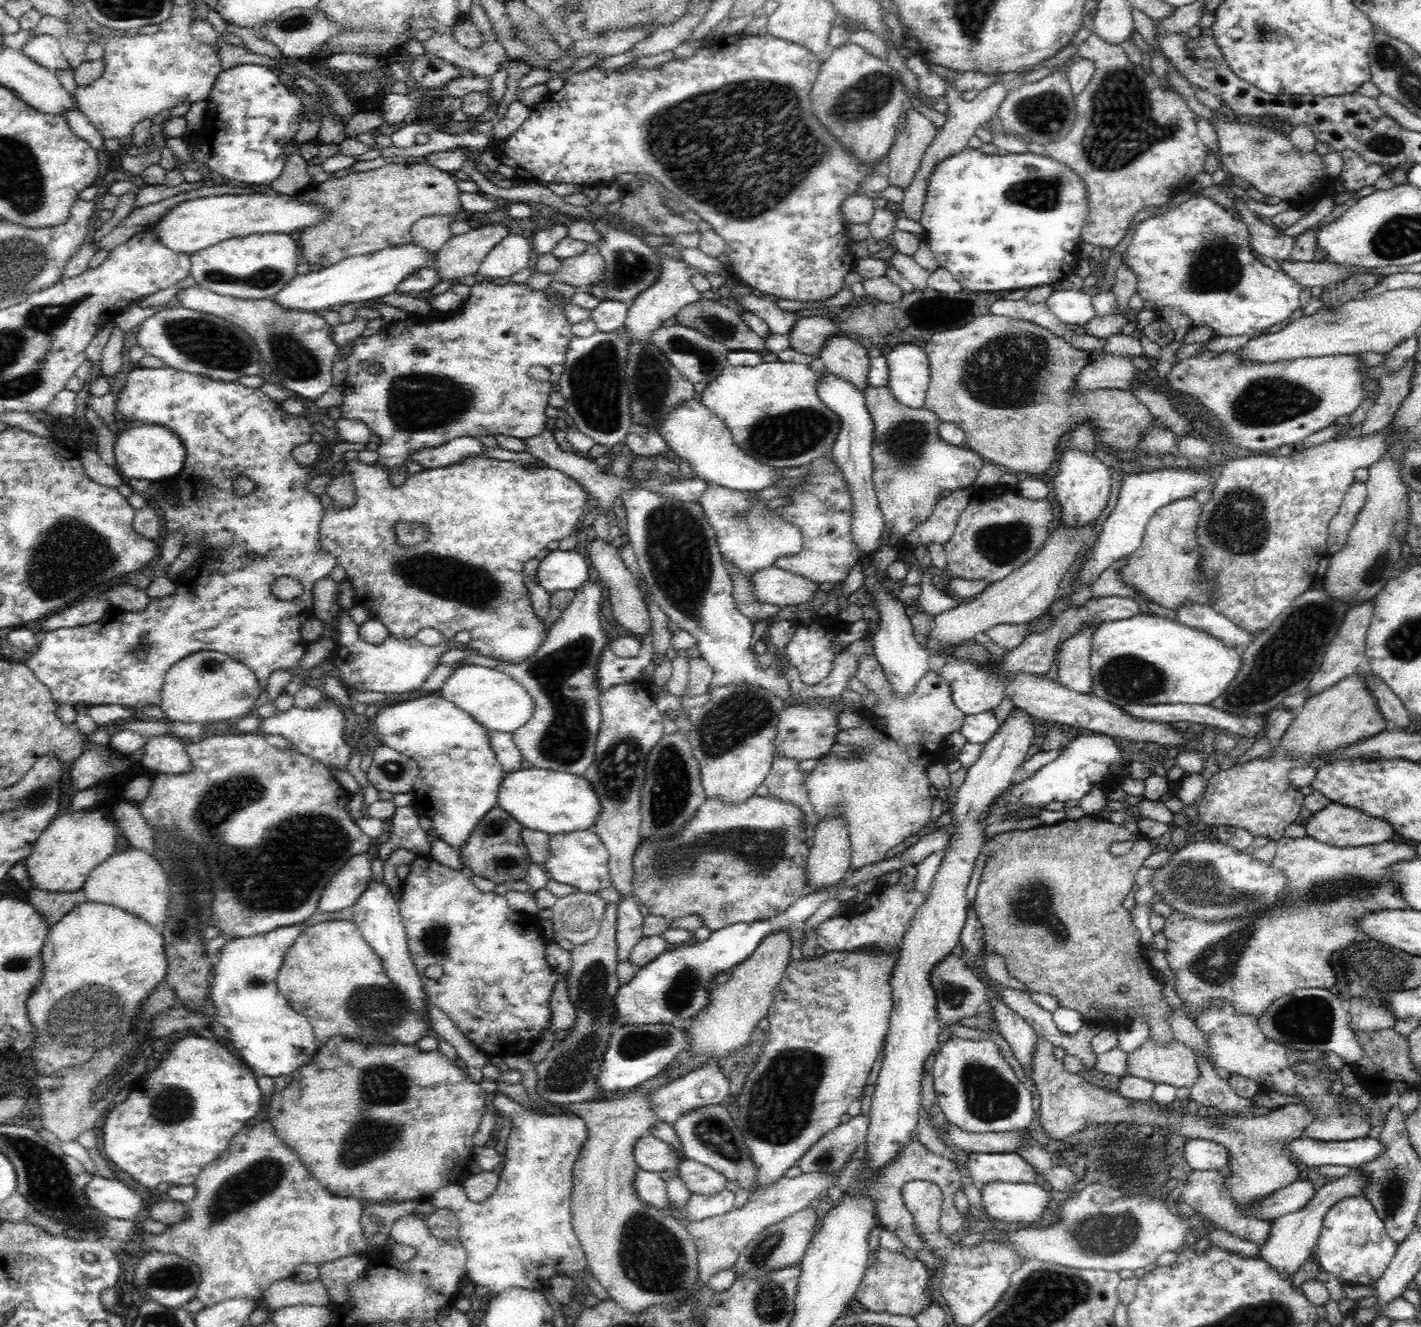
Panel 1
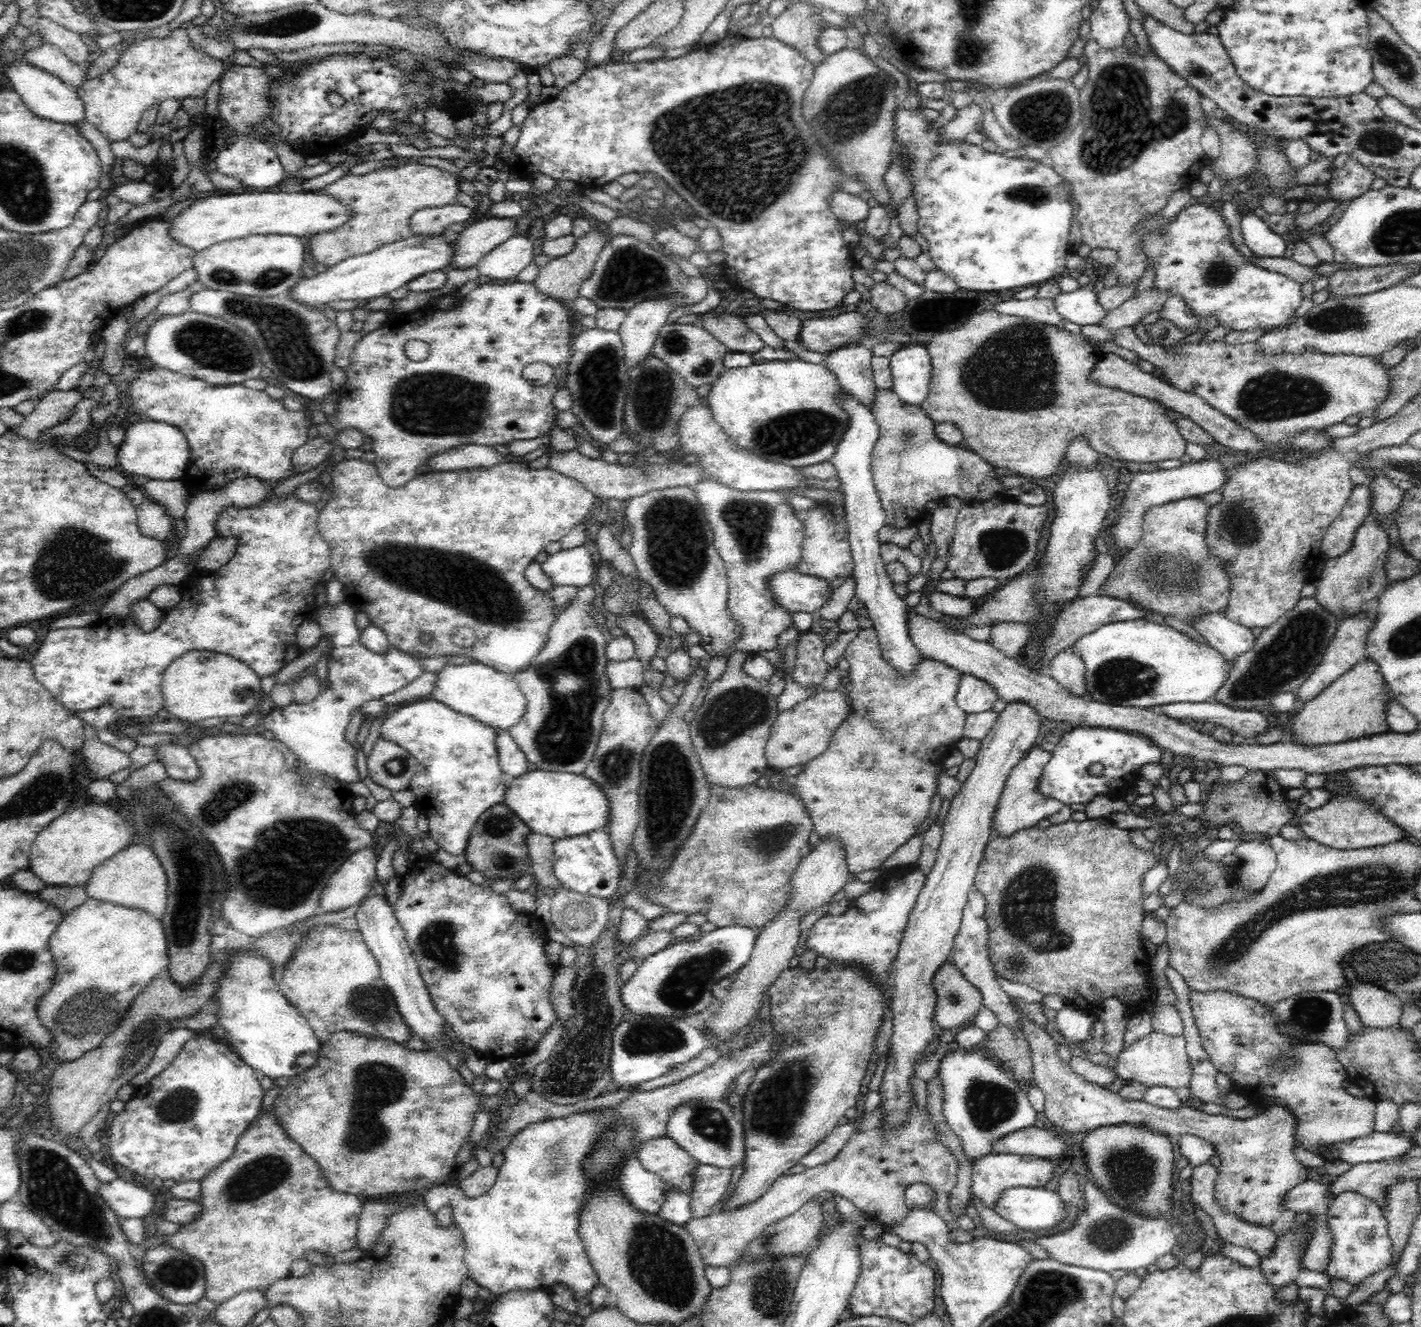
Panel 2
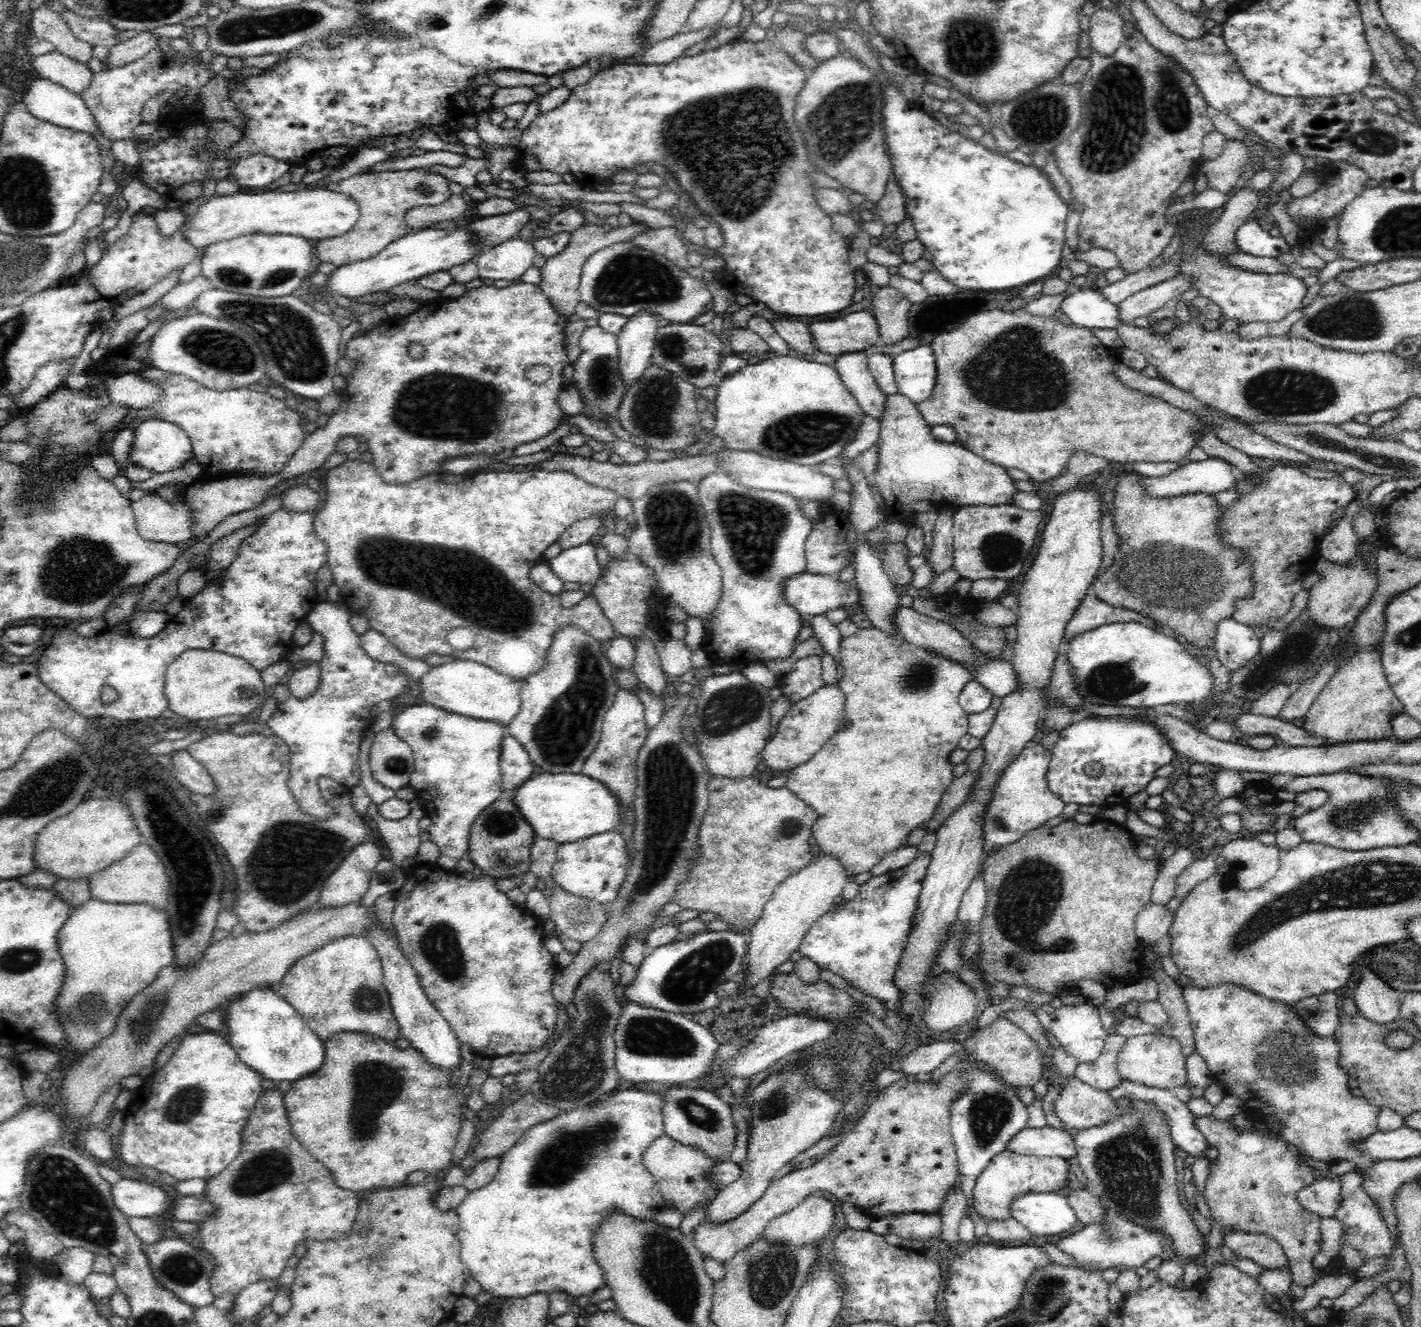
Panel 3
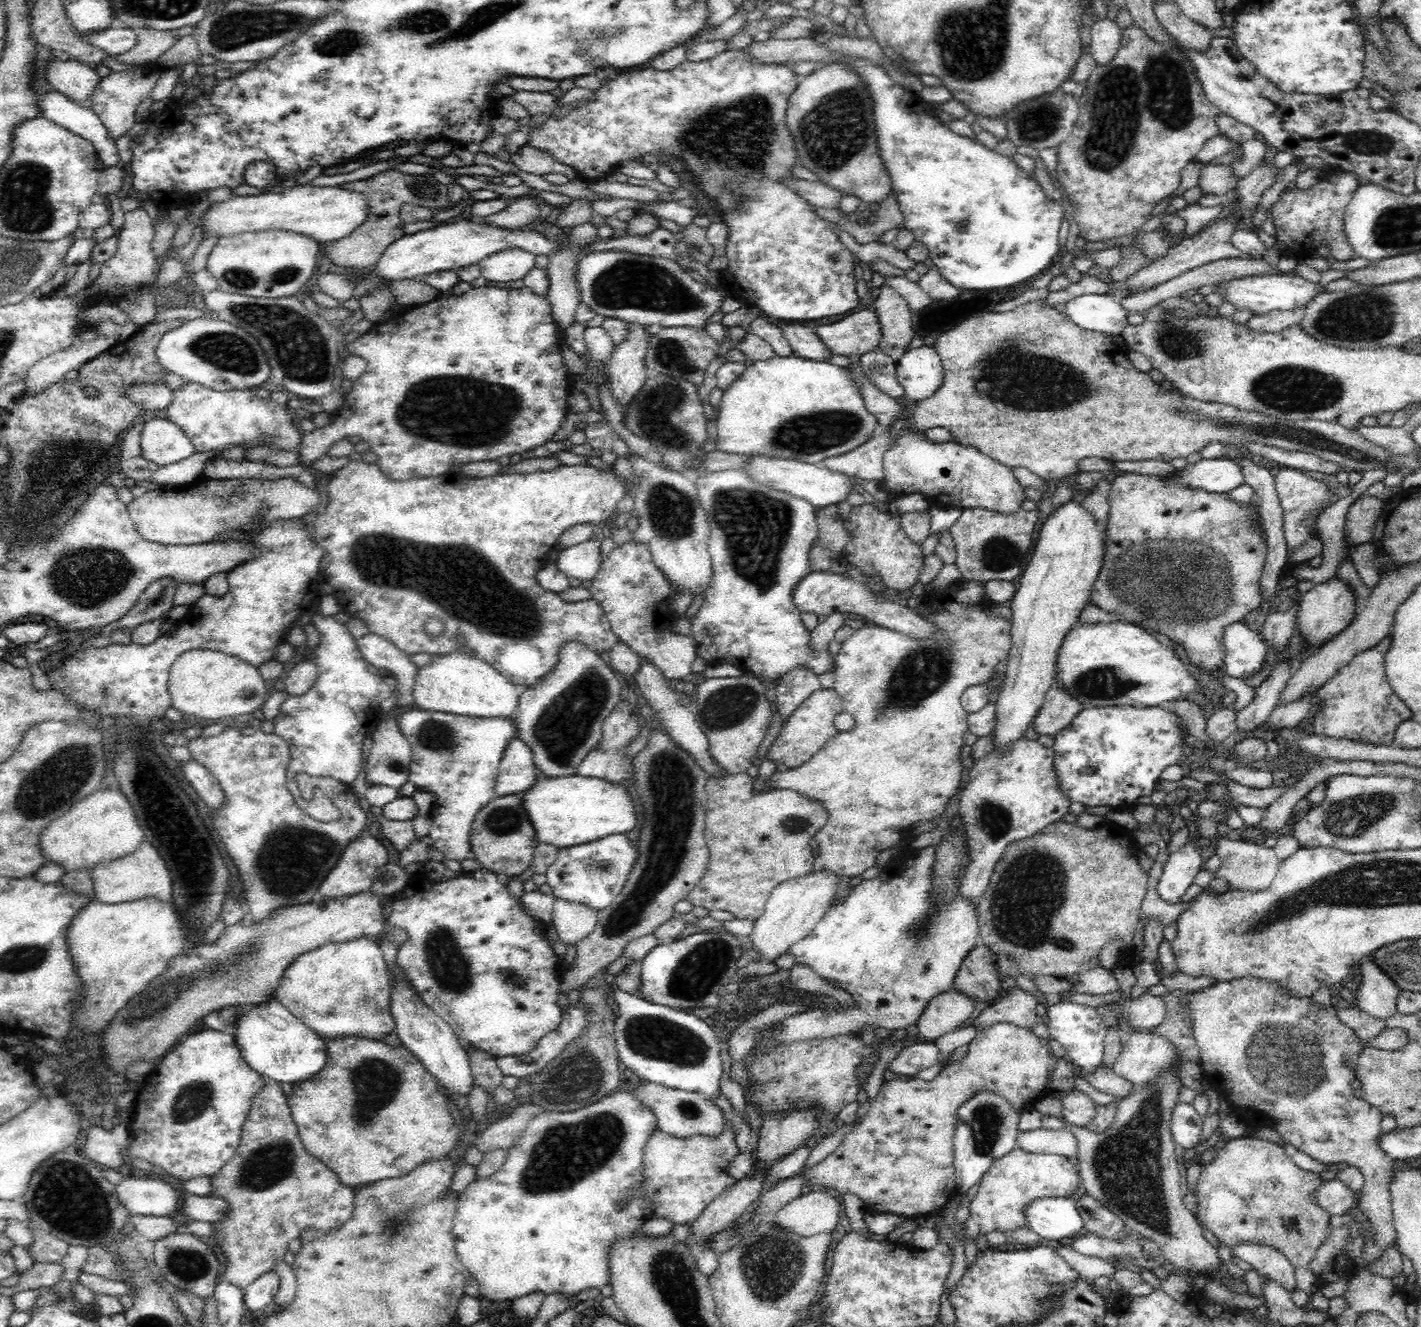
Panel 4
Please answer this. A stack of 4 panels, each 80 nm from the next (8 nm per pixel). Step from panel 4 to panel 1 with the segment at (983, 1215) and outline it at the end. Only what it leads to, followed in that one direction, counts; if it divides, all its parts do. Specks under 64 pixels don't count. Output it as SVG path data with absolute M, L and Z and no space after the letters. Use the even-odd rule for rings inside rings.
M988 1152L969 1154L967 1168L974 1179L974 1186L982 1189L985 1185L996 1182L1034 1183L1041 1182L1037 1173L1016 1152Z

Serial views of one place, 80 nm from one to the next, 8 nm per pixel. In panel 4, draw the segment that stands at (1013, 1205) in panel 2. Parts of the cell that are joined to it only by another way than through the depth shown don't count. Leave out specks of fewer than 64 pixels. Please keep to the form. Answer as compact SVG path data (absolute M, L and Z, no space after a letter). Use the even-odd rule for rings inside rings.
M1045 1197L1030 1202L1023 1209L1028 1229L1046 1240L1076 1238L1083 1227L1073 1197Z

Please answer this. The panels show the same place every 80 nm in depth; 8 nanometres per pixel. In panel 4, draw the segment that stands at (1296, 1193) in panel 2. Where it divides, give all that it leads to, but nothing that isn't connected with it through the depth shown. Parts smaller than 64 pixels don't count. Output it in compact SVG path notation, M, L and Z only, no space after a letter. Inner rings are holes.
M1326 1180L1315 1191L1313 1202L1330 1216L1344 1215L1357 1202L1353 1193L1340 1180Z

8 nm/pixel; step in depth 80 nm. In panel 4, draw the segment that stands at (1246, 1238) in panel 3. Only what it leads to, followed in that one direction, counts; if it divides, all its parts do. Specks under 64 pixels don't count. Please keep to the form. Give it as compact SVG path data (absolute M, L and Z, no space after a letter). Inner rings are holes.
M1258 1242L1237 1243L1232 1254L1254 1267L1262 1277L1275 1280L1286 1290L1296 1287L1292 1263L1278 1249Z

